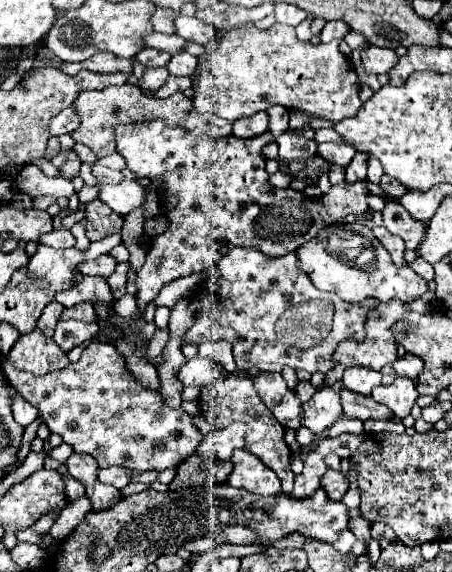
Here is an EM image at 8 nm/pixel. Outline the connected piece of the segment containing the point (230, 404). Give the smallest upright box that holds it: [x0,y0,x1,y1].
[199,373,295,493]

